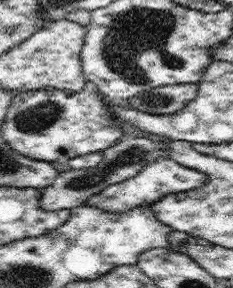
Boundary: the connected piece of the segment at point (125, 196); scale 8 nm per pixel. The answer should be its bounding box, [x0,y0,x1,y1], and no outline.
[85,156,207,213]

